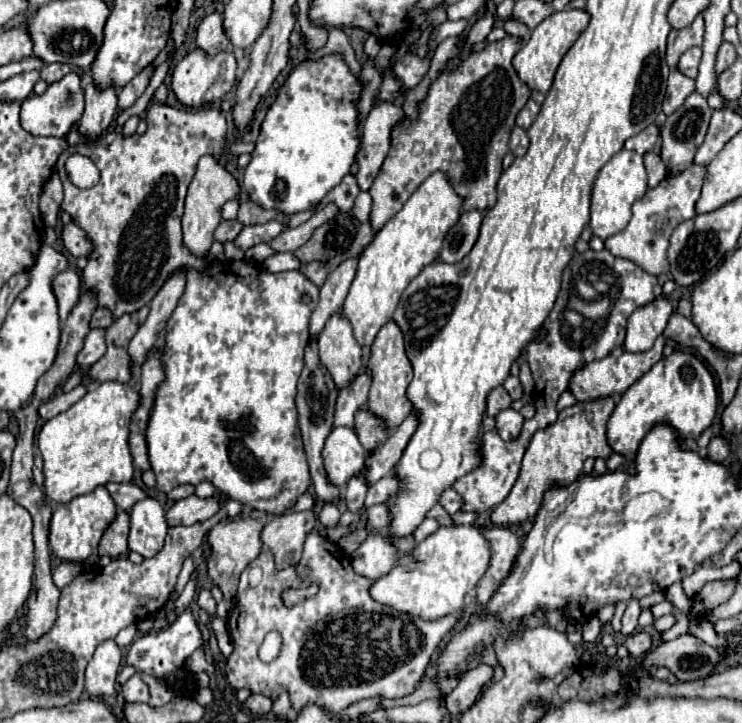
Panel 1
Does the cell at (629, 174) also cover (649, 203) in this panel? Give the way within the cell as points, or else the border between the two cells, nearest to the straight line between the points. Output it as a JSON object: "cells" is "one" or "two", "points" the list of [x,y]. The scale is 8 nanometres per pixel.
{"cells":"two","points":[[604,240],[626,228],[632,217],[632,204],[642,198],[649,187]]}

